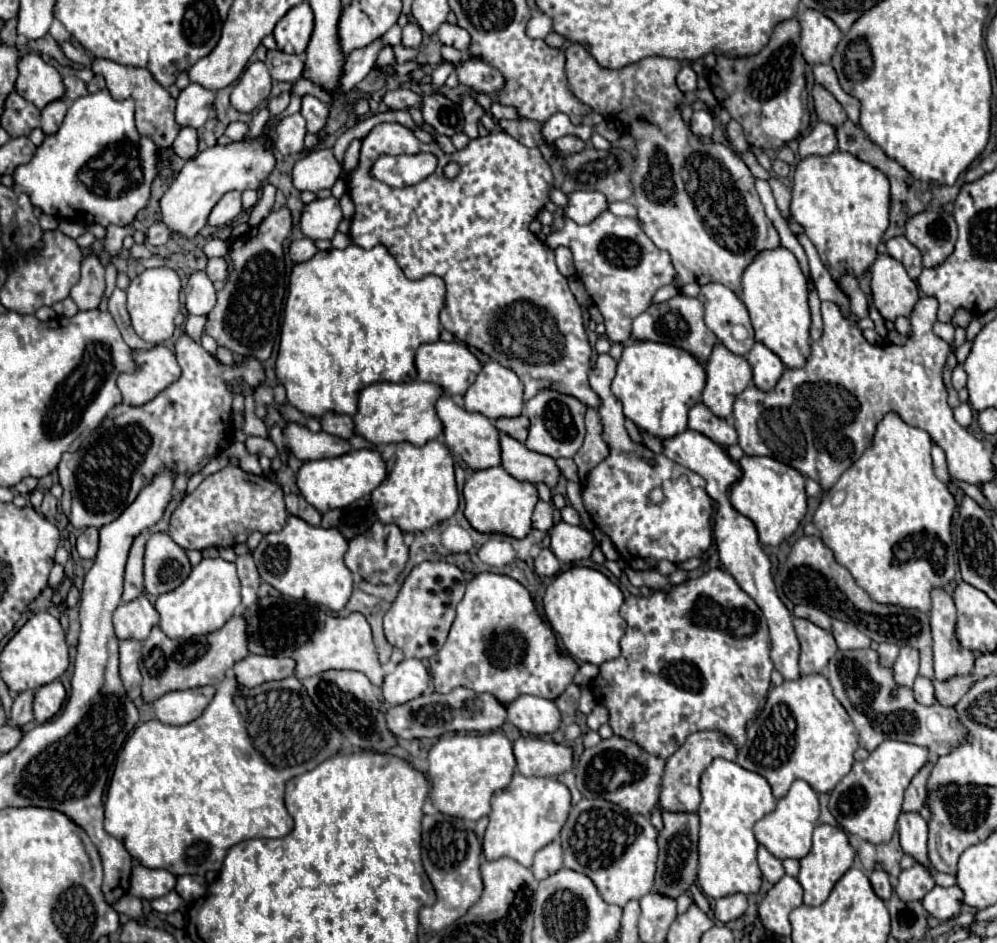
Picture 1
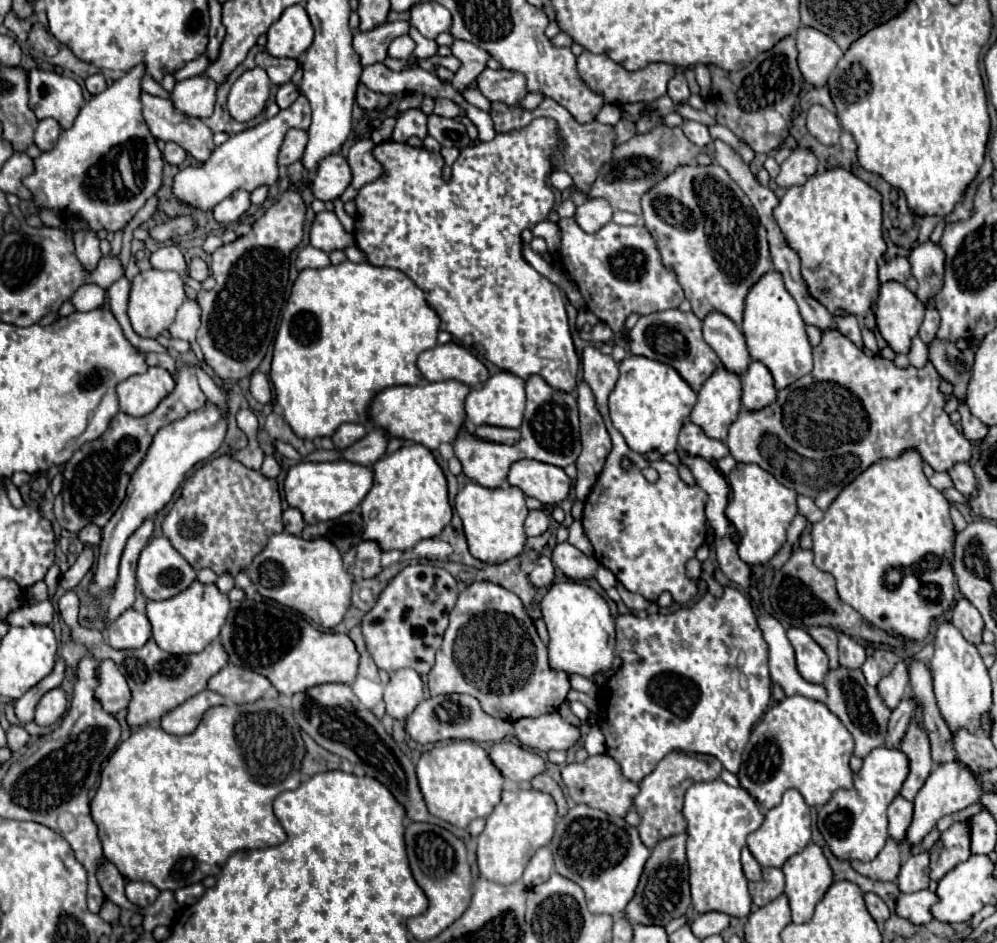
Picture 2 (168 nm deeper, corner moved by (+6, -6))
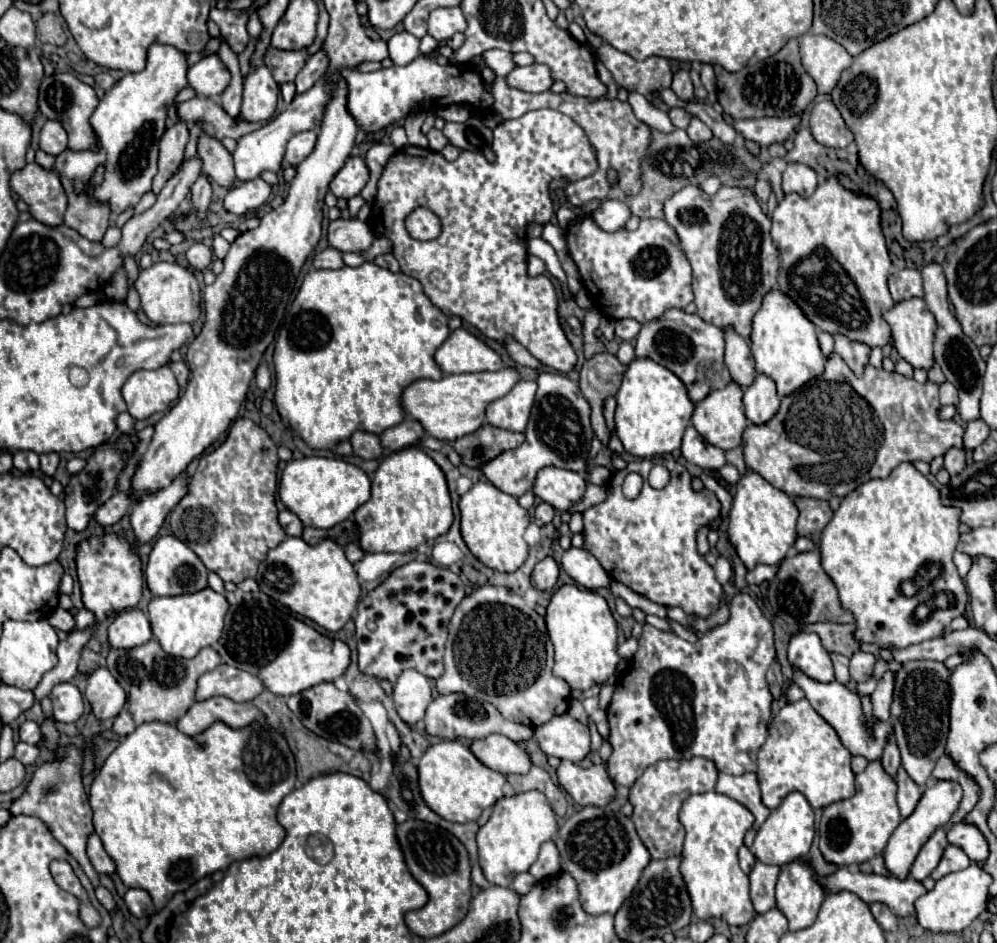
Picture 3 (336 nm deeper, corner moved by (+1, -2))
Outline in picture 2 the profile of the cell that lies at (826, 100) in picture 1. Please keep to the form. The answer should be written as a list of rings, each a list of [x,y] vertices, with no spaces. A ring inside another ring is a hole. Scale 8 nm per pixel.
[[[820,104],[810,106],[810,110],[806,114],[806,126],[808,126],[808,132],[822,144],[838,144],[842,126],[840,126],[838,118],[824,106],[820,106]]]

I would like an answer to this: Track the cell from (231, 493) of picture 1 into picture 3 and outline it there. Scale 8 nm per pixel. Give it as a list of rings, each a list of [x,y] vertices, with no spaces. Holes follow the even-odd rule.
[[[237,418],[227,440],[199,460],[187,496],[169,514],[173,534],[225,582],[253,578],[269,548],[285,540],[275,506],[277,464],[277,446],[269,434],[253,420]]]

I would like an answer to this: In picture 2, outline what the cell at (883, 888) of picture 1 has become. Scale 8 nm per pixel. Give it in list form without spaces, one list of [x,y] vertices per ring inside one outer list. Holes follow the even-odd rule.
[[[874,892],[864,894],[864,900],[866,900],[866,908],[868,908],[868,912],[872,914],[872,918],[874,918],[878,924],[882,924],[882,922],[888,918],[888,906],[886,906],[886,902],[884,902],[878,894],[874,894]]]

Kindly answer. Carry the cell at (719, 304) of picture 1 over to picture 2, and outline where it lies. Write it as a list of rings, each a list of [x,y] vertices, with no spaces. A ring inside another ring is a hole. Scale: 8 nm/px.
[[[710,312],[702,320],[702,334],[726,370],[742,374],[748,368],[752,358],[746,350],[744,334],[732,320],[728,320],[728,316],[722,312]]]

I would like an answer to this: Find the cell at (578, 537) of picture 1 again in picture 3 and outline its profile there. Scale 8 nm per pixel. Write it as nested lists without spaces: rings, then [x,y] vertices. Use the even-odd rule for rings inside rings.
[[[569,548],[561,560],[563,570],[583,588],[597,590],[607,588],[611,584],[609,574],[601,568],[597,558],[583,548]]]

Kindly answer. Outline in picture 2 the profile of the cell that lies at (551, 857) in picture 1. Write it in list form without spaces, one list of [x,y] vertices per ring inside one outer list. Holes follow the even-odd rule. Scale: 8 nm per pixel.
[[[540,848],[532,860],[528,862],[526,870],[524,870],[524,878],[522,882],[532,888],[536,884],[542,884],[544,880],[548,880],[548,876],[554,872],[554,860],[552,860],[552,850],[550,848]]]

